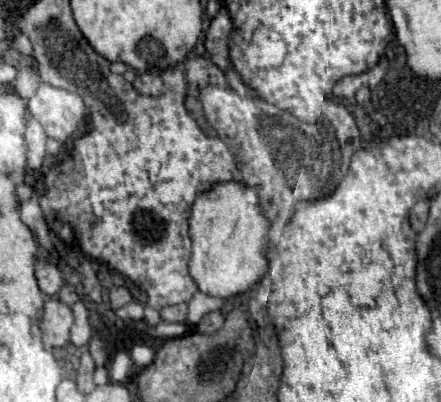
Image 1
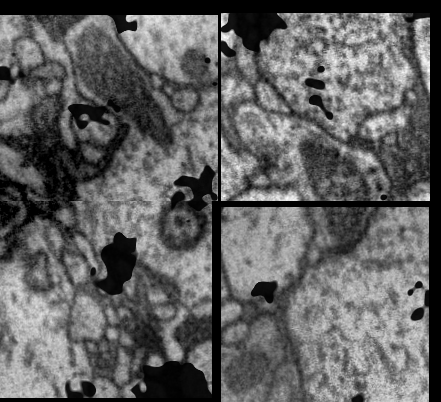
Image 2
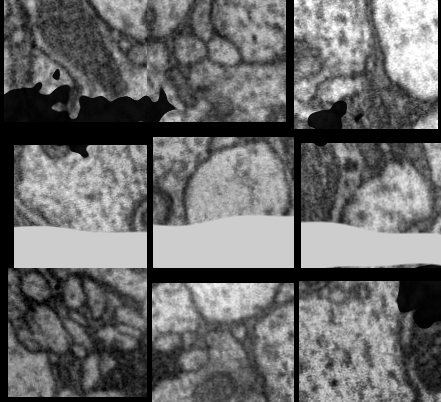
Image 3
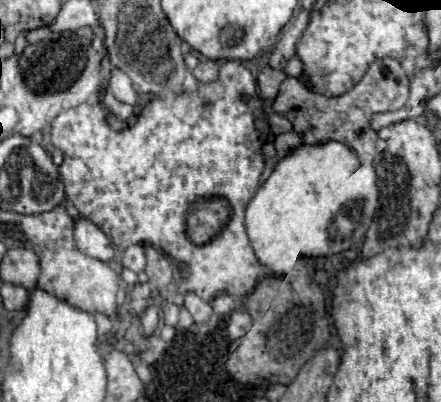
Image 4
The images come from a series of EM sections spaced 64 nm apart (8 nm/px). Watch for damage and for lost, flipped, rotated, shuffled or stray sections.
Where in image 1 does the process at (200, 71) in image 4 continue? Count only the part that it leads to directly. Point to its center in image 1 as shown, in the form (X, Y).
(147, 84)

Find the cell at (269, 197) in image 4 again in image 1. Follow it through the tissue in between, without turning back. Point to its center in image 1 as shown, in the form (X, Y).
(229, 232)

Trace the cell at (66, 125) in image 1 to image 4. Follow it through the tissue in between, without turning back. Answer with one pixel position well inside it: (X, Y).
(120, 85)

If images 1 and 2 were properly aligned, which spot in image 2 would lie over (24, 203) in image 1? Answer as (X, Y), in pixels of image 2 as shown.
(59, 201)

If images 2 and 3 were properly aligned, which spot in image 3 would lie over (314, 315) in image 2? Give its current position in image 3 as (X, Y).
(280, 345)

